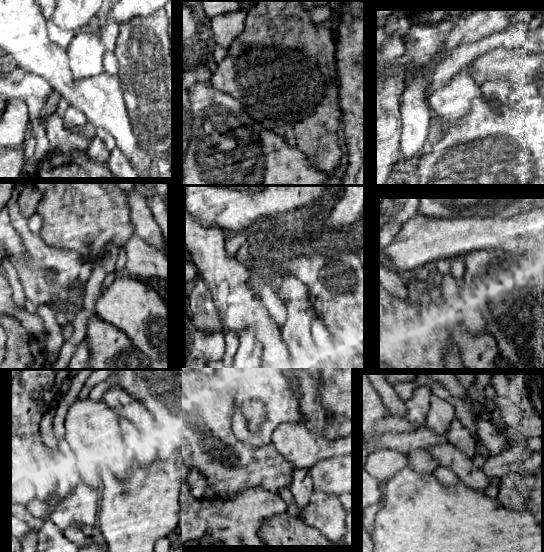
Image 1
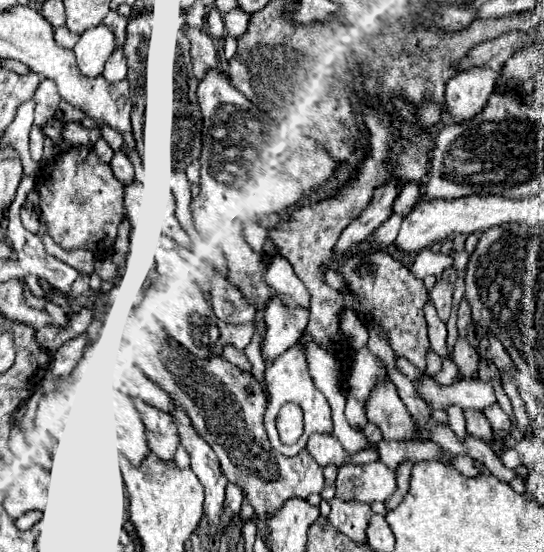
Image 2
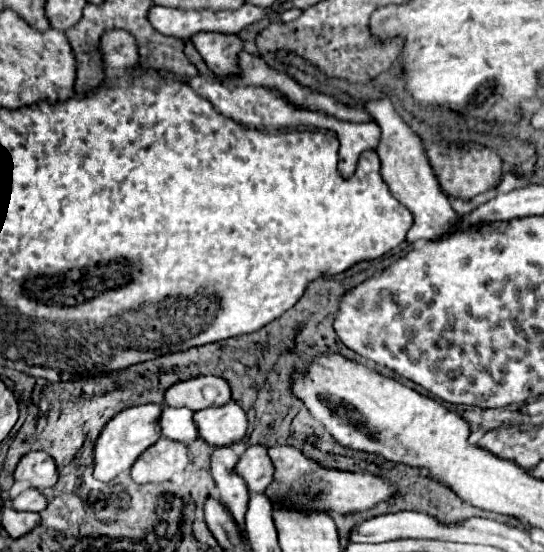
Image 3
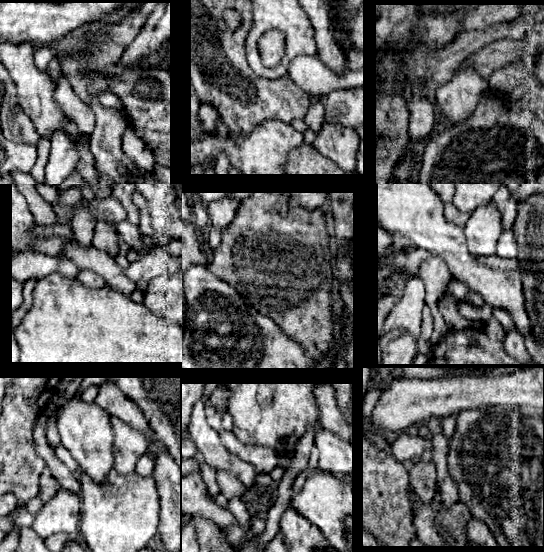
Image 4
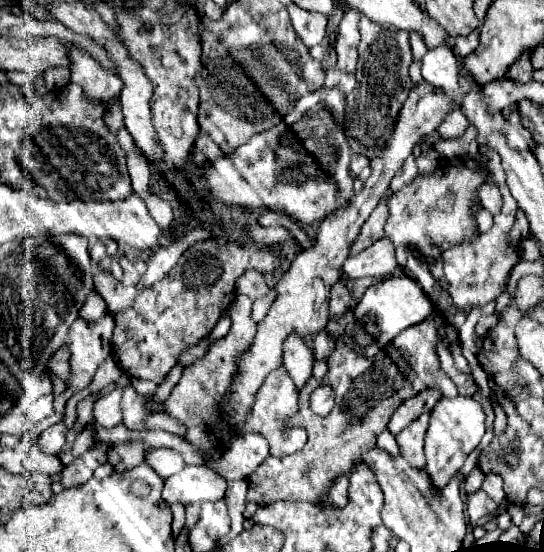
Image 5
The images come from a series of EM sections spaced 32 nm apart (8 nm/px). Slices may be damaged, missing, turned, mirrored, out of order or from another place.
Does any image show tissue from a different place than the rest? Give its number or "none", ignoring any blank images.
3

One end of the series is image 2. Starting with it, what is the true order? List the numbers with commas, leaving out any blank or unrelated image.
2, 4, 1, 5

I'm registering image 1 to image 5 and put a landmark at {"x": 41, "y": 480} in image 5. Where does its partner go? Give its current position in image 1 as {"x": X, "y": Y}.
{"x": 506, "y": 484}

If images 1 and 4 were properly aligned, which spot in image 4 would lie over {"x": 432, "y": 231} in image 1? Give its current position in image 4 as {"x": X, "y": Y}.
{"x": 422, "y": 392}

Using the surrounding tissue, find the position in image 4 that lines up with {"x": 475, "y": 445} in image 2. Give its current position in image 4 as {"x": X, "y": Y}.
{"x": 101, "y": 257}

